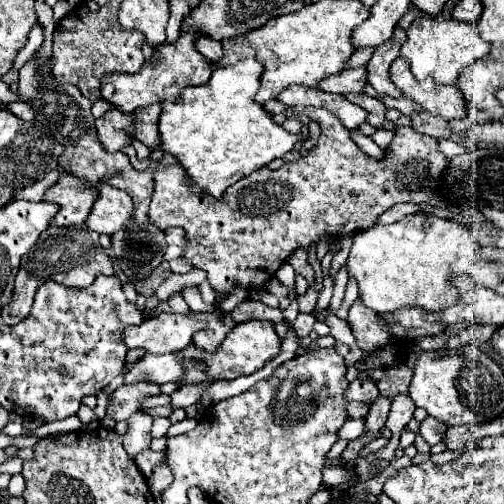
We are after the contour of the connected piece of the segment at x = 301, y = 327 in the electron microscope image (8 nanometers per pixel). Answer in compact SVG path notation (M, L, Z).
M299 314L297 318L295 318L295 322L293 322L293 330L295 330L295 334L297 336L309 336L309 332L311 332L311 328L313 328L313 322L315 322L315 318L311 316L311 314Z

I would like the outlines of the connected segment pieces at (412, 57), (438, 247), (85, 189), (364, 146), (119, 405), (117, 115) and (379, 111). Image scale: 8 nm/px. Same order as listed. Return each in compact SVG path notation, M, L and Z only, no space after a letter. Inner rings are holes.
M419 16L411 22L407 30L407 42L401 46L401 58L409 62L411 72L417 80L425 80L427 76L435 80L435 84L457 84L463 68L471 66L471 62L483 58L491 50L491 44L483 42L477 26L459 22L459 20L437 20L433 16Z
M409 214L403 220L383 226L377 224L373 228L367 228L365 232L357 232L351 244L351 252L349 258L345 262L349 278L353 276L357 280L359 286L359 300L367 306L373 308L375 312L393 312L399 310L403 306L415 306L415 308L423 308L423 310L437 310L443 306L451 306L455 304L453 298L457 298L457 292L451 286L451 278L453 276L461 276L467 274L473 278L473 282L491 288L493 284L497 284L497 266L487 264L485 260L481 262L479 250L477 250L477 238L463 226L451 222L451 220L443 220L431 214Z
M61 174L59 180L43 194L45 202L59 206L59 212L51 220L51 226L81 226L91 212L95 194L95 184Z
M351 130L351 138L355 140L355 144L365 152L365 154L369 154L369 156L375 156L375 158L379 158L379 156L383 156L383 150L369 138L369 136L365 136L365 134L361 134L359 130Z
M147 382L117 388L107 402L107 418L113 418L115 422L127 420L135 410L139 410L139 400L153 394L159 394L159 386Z
M107 110L101 118L95 120L99 142L105 152L119 152L125 144L131 142L131 136L125 132L133 124L133 114L123 114L119 110Z
M347 94L345 96L349 102L361 106L365 112L367 112L367 122L375 128L381 128L381 124L385 122L385 104L379 102L377 98L371 98L371 96L365 96L365 94Z

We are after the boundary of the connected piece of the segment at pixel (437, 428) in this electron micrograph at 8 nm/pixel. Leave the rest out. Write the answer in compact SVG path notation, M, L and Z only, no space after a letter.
M429 415L420 423L420 433L431 446L443 440L447 428L445 424Z

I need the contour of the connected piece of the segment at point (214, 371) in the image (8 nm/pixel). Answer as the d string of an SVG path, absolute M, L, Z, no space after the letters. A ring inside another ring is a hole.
M247 320L237 324L229 334L227 340L215 350L215 352L203 352L201 348L195 348L189 344L185 350L179 350L179 356L183 356L183 364L187 364L187 378L175 380L175 384L201 384L207 380L235 380L239 376L247 376L263 368L267 360L279 354L281 340L275 332L273 322L261 322L261 320Z

